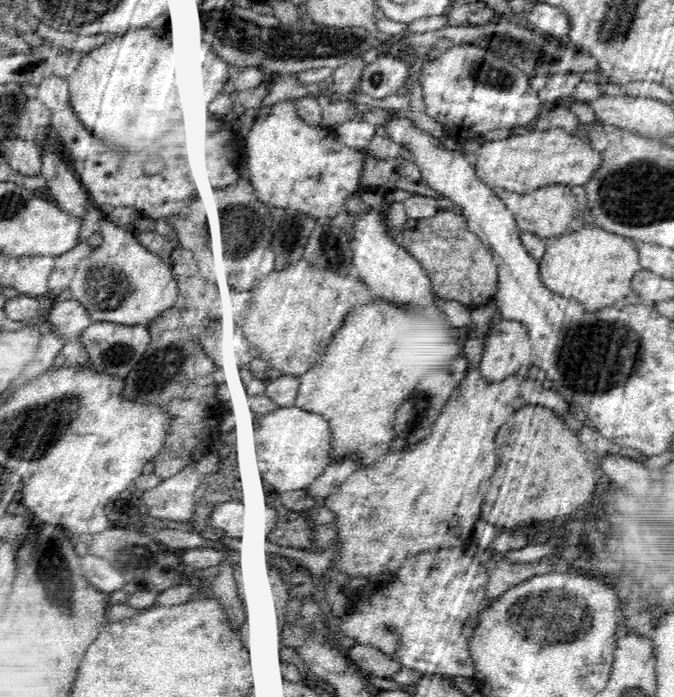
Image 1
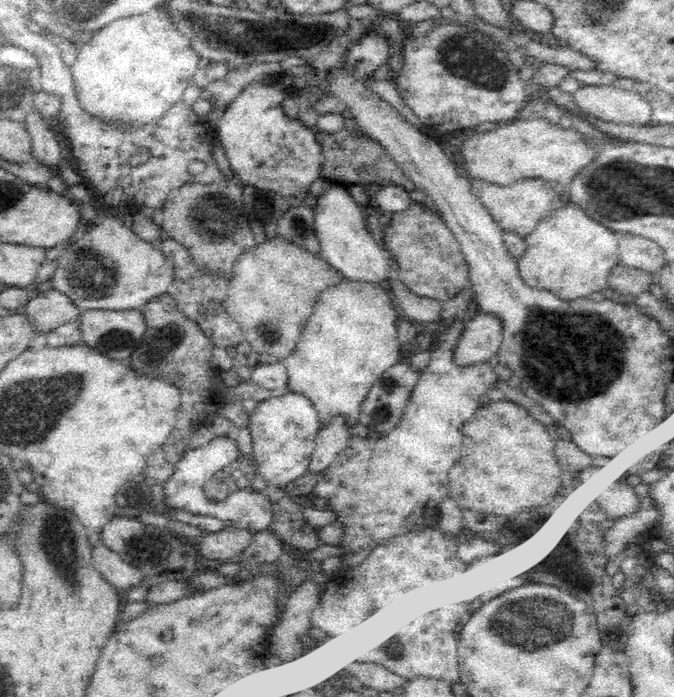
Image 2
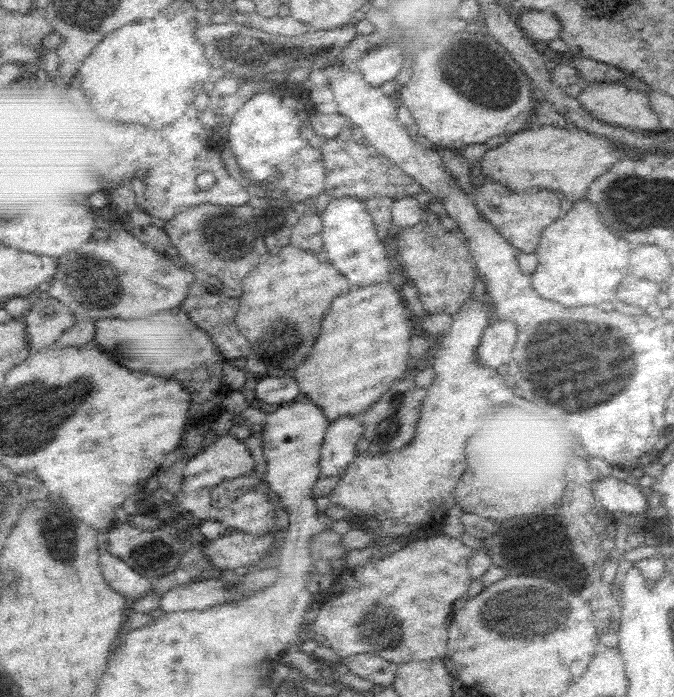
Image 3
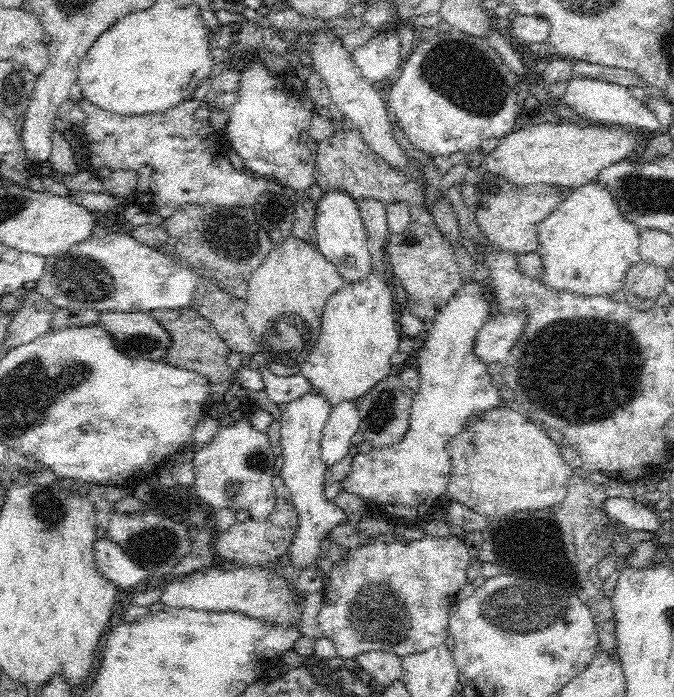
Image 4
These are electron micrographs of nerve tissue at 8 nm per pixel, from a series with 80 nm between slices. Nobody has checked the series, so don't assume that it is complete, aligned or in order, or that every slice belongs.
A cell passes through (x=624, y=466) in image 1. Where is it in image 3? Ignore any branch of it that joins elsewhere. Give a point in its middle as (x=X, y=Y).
(x=623, y=499)

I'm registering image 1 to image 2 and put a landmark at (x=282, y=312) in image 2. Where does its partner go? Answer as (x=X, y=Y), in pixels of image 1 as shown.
(x=300, y=327)

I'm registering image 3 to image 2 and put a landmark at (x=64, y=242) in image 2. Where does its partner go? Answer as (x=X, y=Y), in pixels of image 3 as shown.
(x=70, y=250)

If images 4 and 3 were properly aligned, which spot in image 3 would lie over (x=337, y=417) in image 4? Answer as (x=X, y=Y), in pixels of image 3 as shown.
(x=337, y=423)

